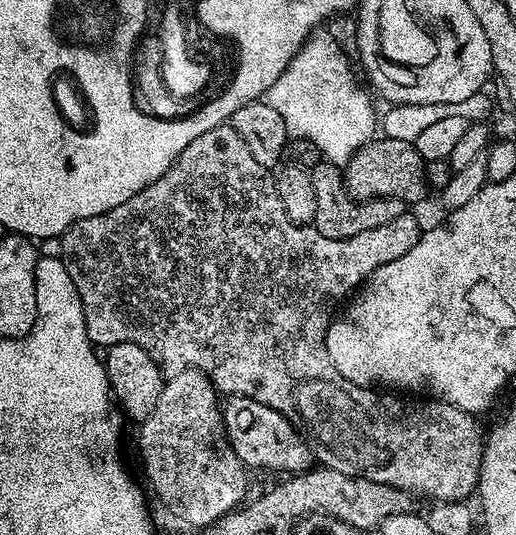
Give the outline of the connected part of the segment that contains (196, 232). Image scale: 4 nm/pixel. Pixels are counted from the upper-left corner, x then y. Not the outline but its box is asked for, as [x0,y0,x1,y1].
[60,123,484,502]

